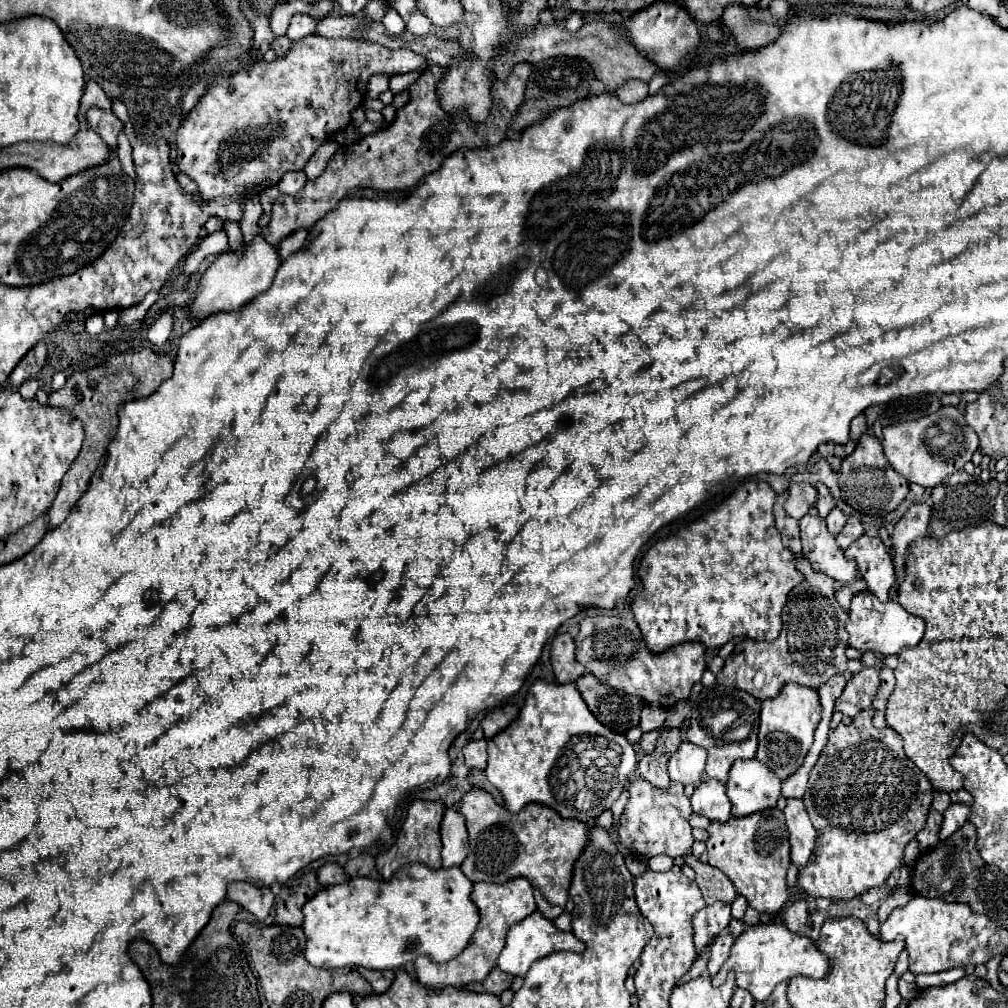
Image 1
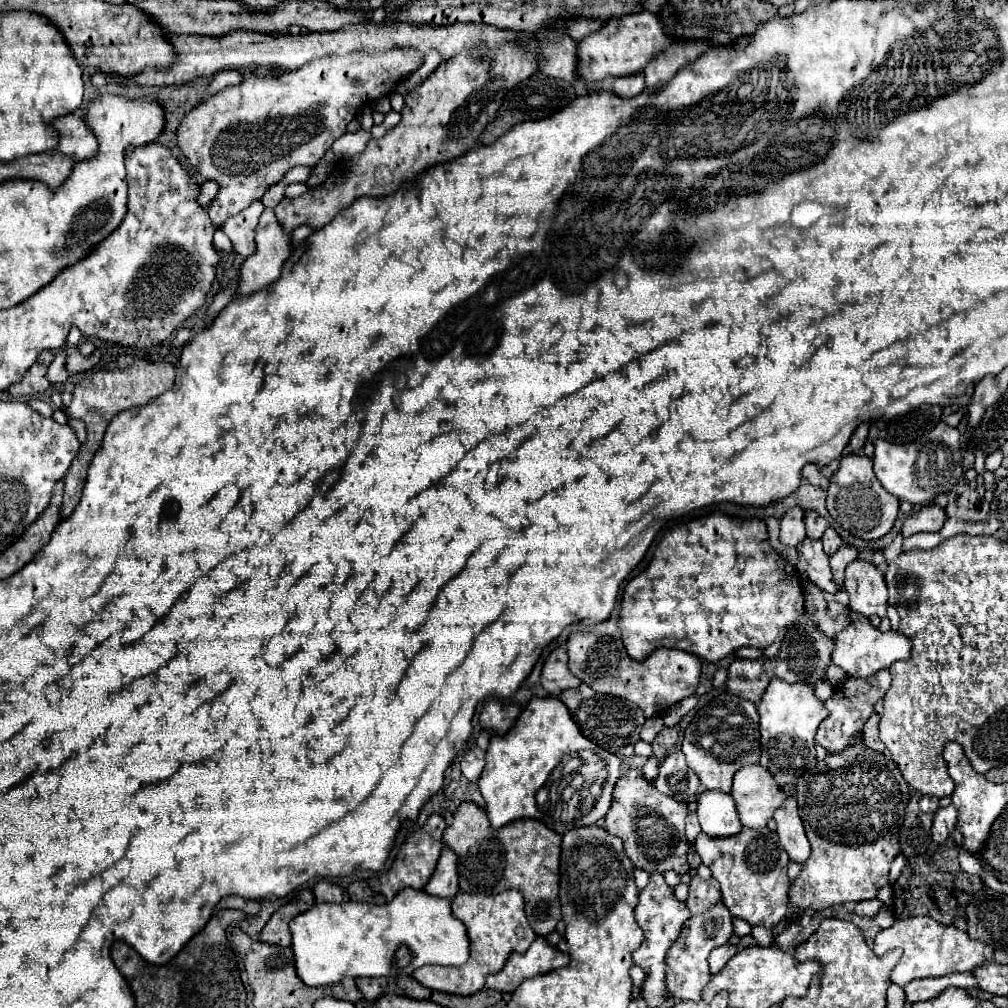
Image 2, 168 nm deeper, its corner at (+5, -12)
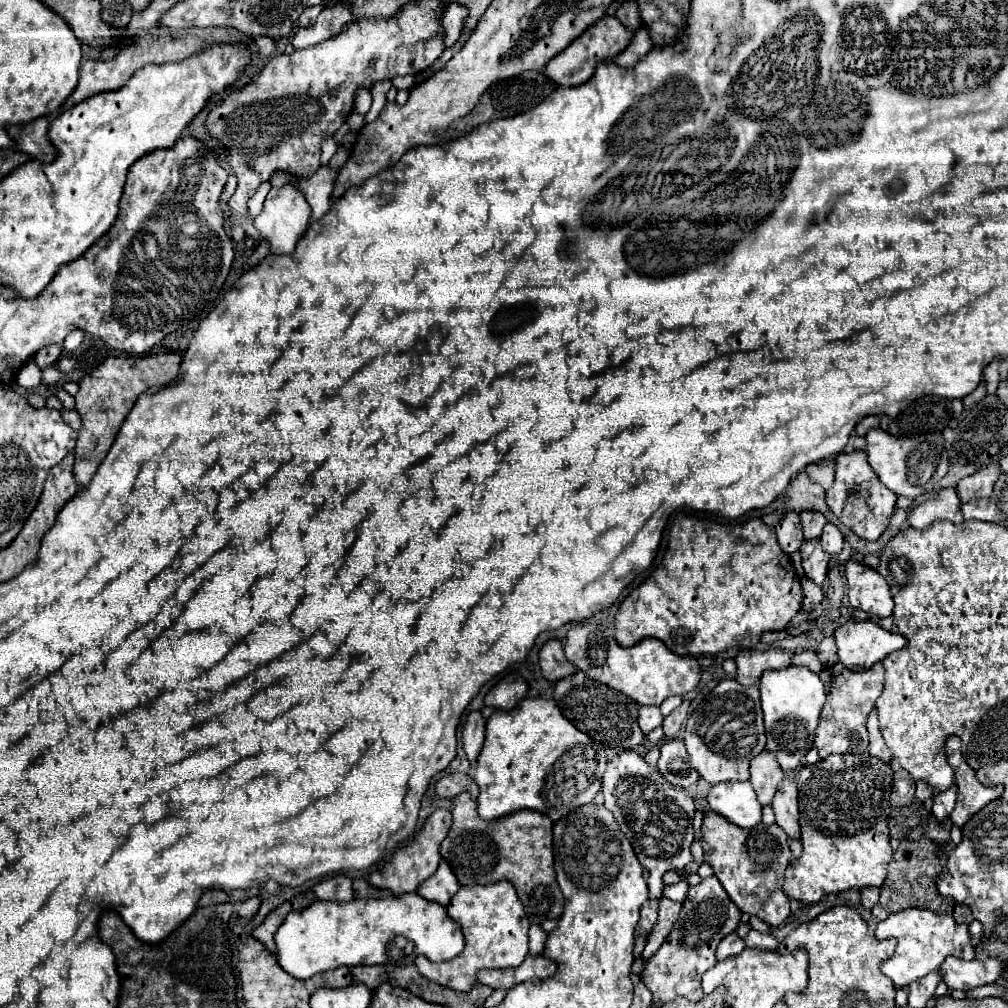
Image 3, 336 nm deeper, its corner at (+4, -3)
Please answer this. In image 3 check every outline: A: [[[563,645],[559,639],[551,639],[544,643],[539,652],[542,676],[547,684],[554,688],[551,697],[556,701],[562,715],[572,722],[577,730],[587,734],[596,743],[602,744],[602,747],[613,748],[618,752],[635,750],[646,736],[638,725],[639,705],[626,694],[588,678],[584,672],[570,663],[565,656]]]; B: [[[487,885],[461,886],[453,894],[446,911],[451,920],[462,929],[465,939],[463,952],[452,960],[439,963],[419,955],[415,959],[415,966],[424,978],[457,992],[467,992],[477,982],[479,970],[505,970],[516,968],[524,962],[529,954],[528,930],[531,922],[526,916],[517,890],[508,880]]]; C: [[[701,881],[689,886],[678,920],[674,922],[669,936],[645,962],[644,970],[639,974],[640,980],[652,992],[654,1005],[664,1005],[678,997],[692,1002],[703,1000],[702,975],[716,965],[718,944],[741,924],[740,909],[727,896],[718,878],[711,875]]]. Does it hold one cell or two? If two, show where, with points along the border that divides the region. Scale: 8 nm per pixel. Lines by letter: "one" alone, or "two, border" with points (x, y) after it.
A: two, border (577, 669), (575, 672), (558, 679), (551, 685)
B: one
C: one

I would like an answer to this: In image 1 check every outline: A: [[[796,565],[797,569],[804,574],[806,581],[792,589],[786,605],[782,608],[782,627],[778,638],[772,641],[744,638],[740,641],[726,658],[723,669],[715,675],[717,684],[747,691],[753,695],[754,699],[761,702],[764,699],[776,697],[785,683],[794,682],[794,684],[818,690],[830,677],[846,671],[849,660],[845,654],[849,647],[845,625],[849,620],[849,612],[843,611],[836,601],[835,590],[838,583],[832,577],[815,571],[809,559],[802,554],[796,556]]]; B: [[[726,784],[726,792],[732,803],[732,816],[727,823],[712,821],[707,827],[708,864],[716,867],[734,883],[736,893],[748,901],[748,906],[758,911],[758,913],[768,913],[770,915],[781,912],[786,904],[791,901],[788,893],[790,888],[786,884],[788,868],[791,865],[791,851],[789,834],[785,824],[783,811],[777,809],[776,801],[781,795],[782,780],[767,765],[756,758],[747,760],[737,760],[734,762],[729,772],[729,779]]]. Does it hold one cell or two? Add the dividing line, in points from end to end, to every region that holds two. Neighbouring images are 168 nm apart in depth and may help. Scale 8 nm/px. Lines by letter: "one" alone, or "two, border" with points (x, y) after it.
A: one
B: two, border (775, 807), (759, 810), (745, 816), (732, 816)

